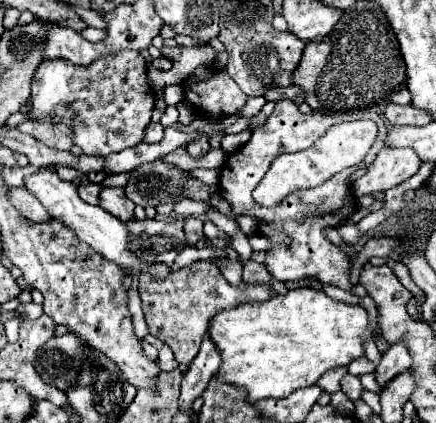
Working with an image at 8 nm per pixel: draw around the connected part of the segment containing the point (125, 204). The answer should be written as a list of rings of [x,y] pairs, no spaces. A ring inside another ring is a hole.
[[[102,186],[100,206],[112,216],[118,216],[122,222],[128,222],[134,216],[134,202],[126,198],[124,188],[120,186]]]

